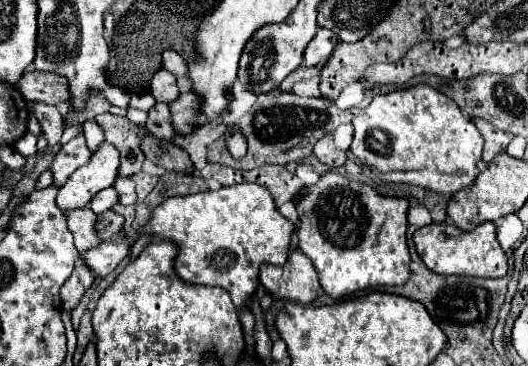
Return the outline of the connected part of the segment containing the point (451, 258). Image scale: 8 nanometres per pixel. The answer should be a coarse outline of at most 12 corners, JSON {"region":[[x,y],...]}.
{"region":[[431,223],[415,231],[439,275],[505,277],[495,225]]}

